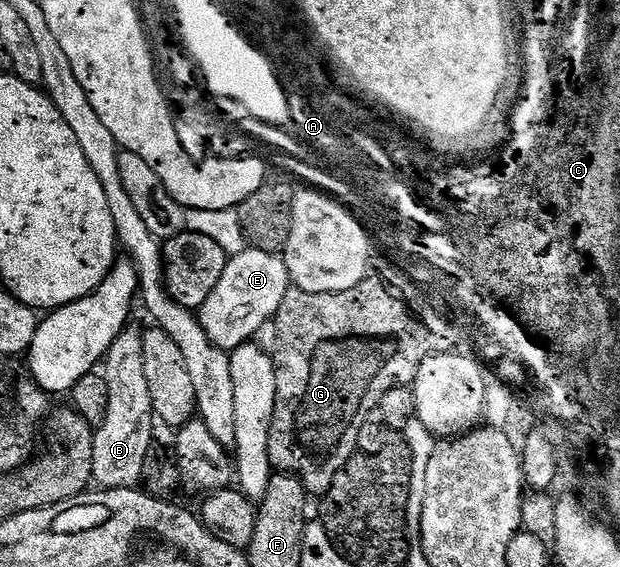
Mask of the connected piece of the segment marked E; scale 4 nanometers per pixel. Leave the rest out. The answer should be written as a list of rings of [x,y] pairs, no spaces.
[[[246,247],[241,253],[232,254],[223,271],[223,279],[219,279],[219,284],[215,286],[215,291],[207,295],[207,303],[199,310],[199,320],[203,331],[211,339],[213,345],[219,346],[220,349],[232,351],[239,348],[240,345],[252,342],[253,337],[265,324],[272,322],[279,311],[279,303],[283,303],[283,295],[291,287],[289,272],[285,266],[284,256],[269,253],[268,248],[254,249]]]

